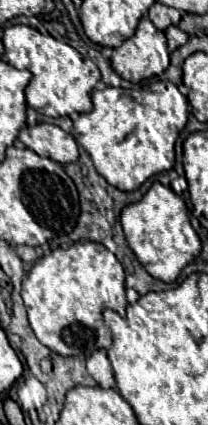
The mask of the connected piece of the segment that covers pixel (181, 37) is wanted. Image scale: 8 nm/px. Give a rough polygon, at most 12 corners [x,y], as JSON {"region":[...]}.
{"region":[[177,26],[165,30],[171,52],[183,46],[189,36]]}

